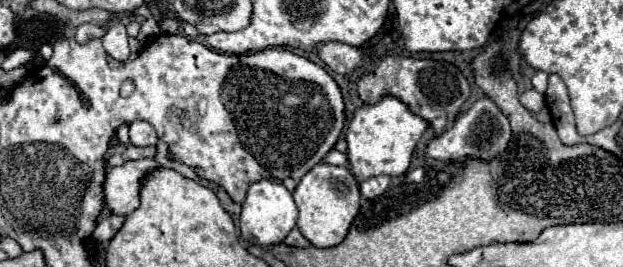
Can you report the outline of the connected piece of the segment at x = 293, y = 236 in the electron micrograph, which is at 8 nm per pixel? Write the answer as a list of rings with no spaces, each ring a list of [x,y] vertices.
[[[293,228],[293,230],[287,234],[285,244],[287,244],[287,246],[295,246],[295,248],[307,248],[307,246],[309,246],[309,242],[301,236],[301,232],[299,232],[297,228]]]

